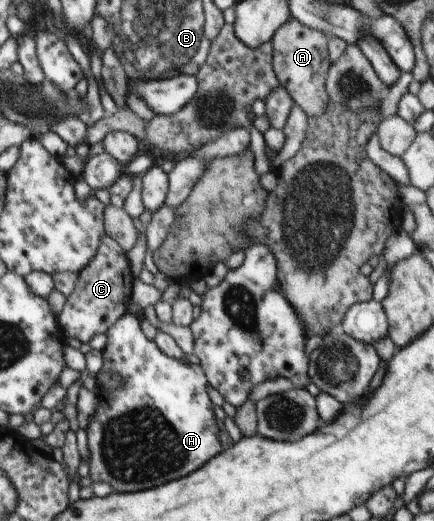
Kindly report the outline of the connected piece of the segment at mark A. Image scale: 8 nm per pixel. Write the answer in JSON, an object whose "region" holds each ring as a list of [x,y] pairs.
{"region":[[[290,18],[272,36],[273,72],[281,86],[286,88],[293,102],[304,110],[306,116],[320,116],[324,108],[330,104],[328,92],[325,90],[328,68],[331,66],[328,53],[328,38],[324,33]]]}

